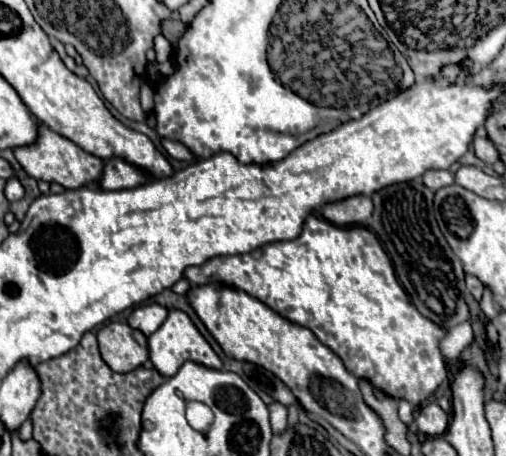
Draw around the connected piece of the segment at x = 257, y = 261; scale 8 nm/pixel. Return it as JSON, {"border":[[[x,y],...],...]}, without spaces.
{"border":[[[309,215],[303,233],[297,239],[267,243],[243,255],[209,259],[199,267],[185,269],[185,277],[193,285],[205,285],[211,281],[235,285],[291,323],[307,327],[343,361],[349,373],[359,379],[367,379],[373,387],[379,387],[393,399],[405,399],[411,405],[421,405],[435,393],[439,383],[447,379],[447,359],[439,347],[447,331],[415,309],[401,289],[379,239],[361,225],[337,227],[327,223],[323,217]]]}

